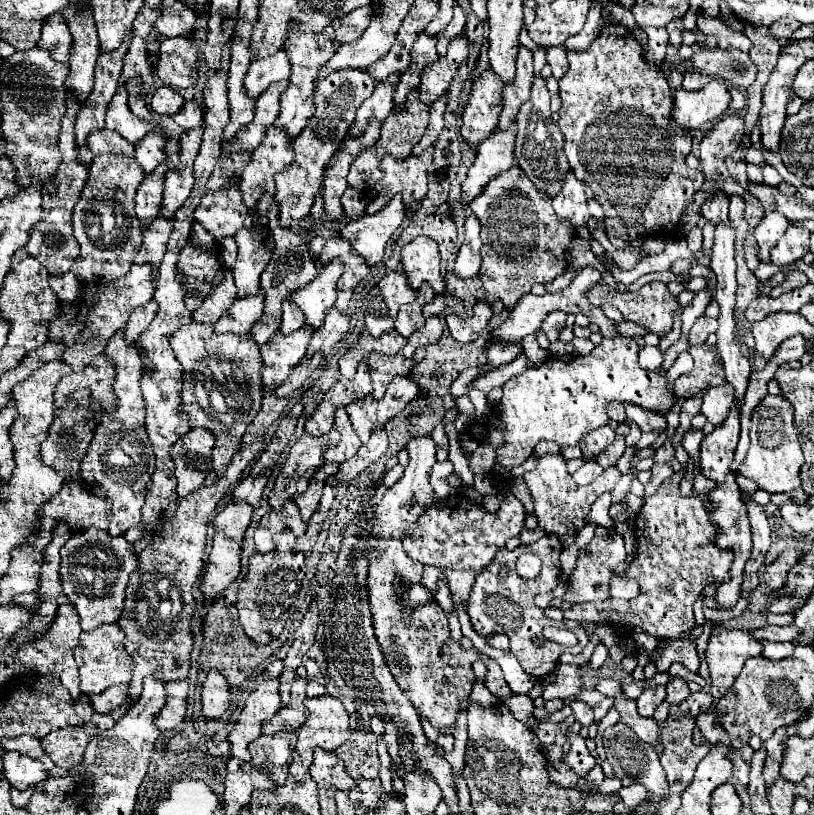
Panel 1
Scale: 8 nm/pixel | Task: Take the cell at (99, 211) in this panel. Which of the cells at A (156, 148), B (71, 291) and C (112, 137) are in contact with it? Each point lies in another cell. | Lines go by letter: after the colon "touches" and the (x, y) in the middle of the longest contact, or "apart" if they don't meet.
A: touches (139, 164)
B: touches (76, 276)
C: touches (114, 153)

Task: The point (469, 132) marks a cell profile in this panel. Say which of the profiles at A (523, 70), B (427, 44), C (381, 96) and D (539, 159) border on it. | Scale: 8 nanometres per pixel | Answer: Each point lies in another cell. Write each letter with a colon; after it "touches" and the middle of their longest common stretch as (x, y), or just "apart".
A: touches (501, 104)
B: apart
C: apart
D: apart

